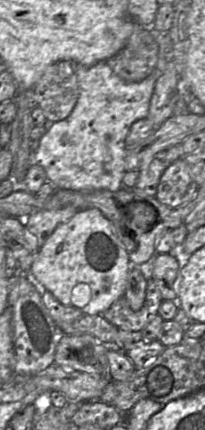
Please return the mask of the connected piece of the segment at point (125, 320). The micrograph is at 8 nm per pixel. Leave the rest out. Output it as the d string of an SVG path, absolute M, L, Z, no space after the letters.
M151 278L147 281L145 302L139 311L133 311L123 296L102 316L118 329L141 332L158 315L162 301L161 294Z

